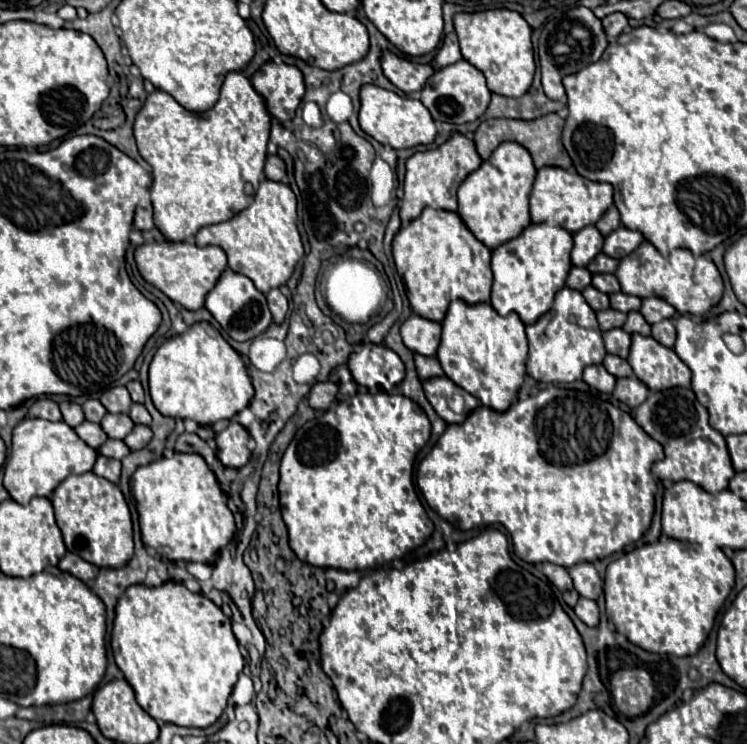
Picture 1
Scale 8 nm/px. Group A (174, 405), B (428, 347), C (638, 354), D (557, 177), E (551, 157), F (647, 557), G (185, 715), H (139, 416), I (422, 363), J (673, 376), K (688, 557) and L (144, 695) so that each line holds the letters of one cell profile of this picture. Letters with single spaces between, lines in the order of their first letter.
A
B
C J
D
E
F K
G L
H
I

